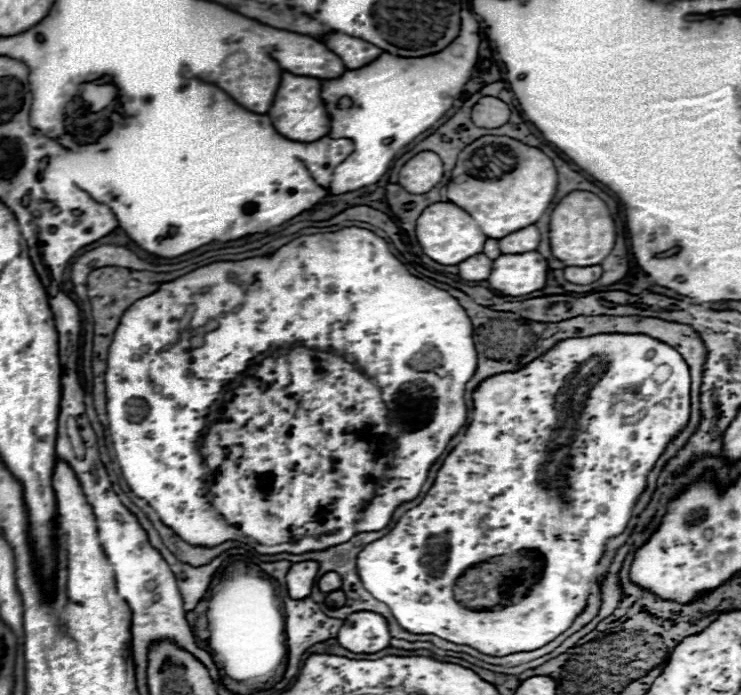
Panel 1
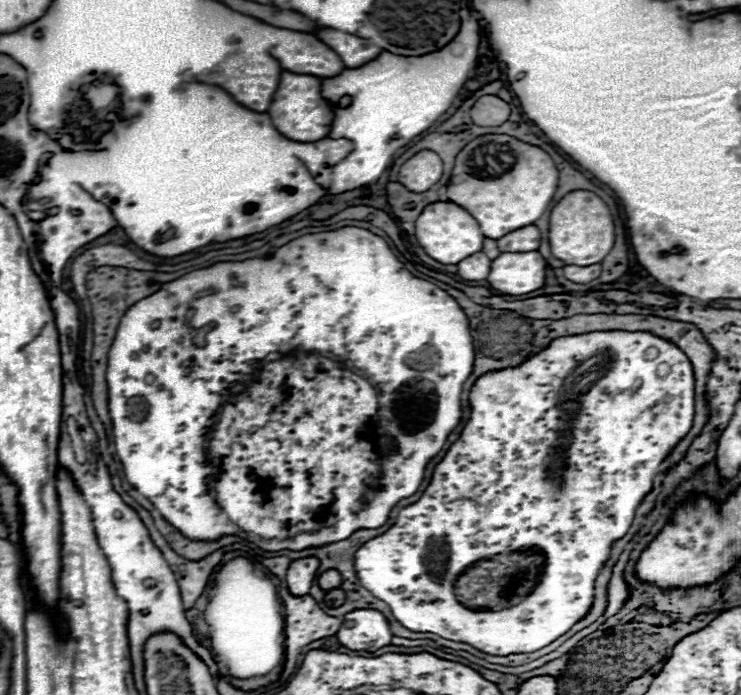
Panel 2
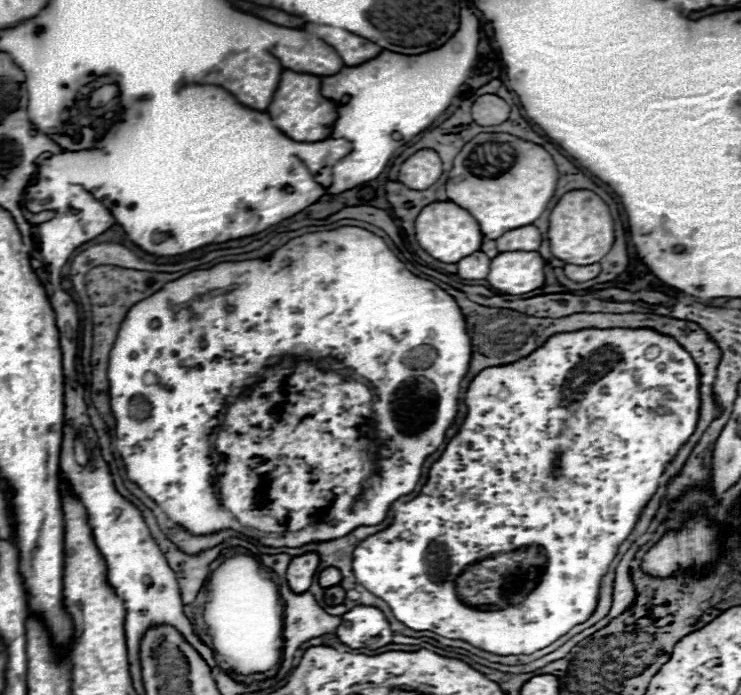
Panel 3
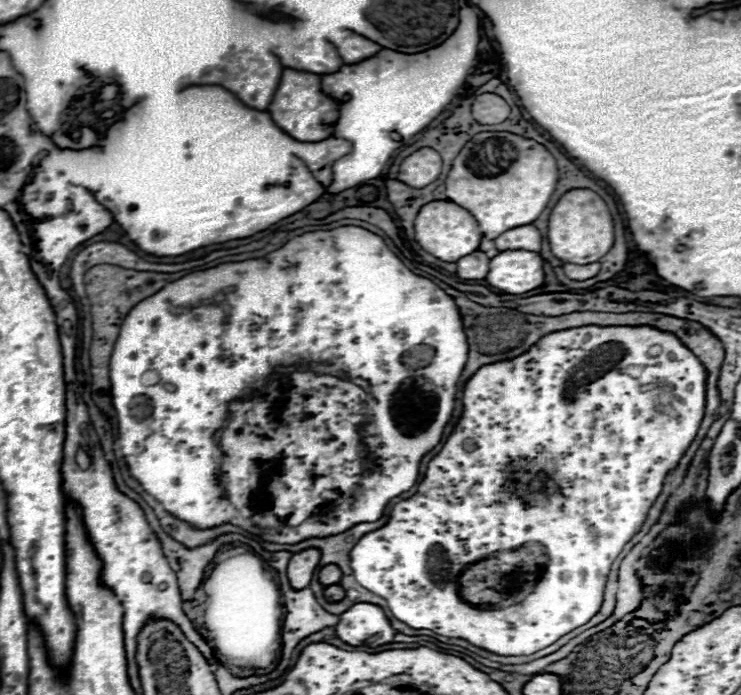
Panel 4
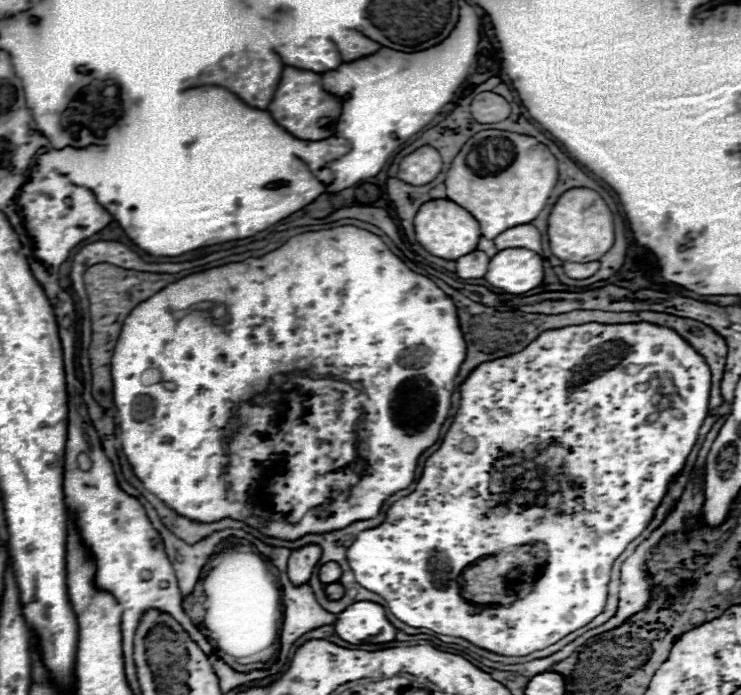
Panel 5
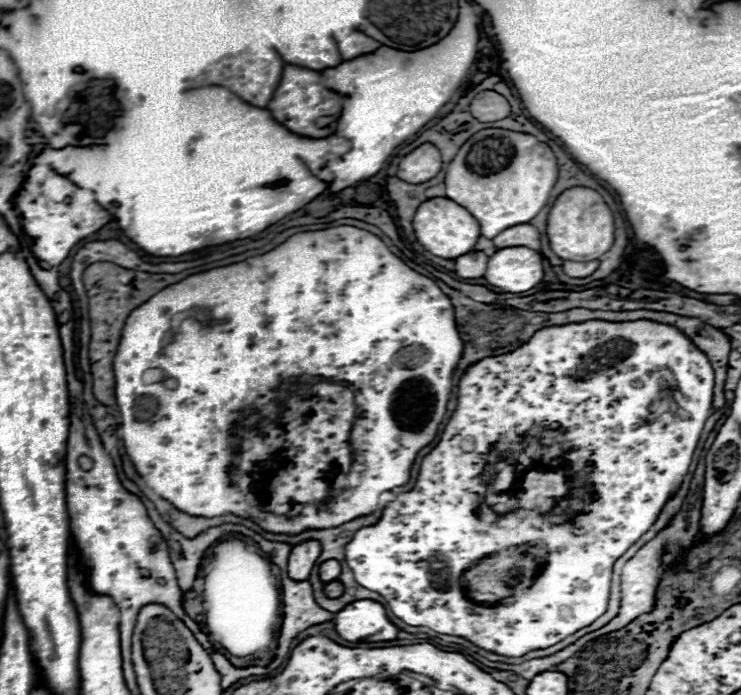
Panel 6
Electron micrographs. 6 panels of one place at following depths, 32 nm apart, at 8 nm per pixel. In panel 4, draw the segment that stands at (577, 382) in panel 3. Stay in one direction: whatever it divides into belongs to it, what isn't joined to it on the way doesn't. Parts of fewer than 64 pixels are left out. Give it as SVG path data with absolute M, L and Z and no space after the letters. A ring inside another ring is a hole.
M590 324L584 328L566 328L560 332L550 332L548 336L542 336L542 340L536 342L536 346L528 348L528 352L524 352L524 354L520 354L512 360L504 360L502 364L496 362L496 364L486 364L486 366L478 368L462 388L462 414L458 416L442 450L428 462L428 468L424 472L424 478L420 480L418 492L414 496L394 504L390 510L388 522L382 528L364 534L356 542L356 546L350 550L350 566L356 576L356 582L360 586L364 586L366 590L384 598L388 602L388 608L392 610L392 614L400 622L408 624L410 628L418 628L418 630L426 628L426 630L432 630L432 632L448 636L448 638L462 638L474 646L484 648L498 656L526 656L526 654L532 654L536 650L542 650L542 648L554 644L558 638L562 638L564 634L572 632L574 628L586 624L592 616L596 616L600 612L612 562L622 552L624 544L634 534L640 532L650 506L656 502L656 498L662 492L666 474L678 466L680 458L684 456L684 452L688 450L688 446L692 444L692 440L700 428L700 422L704 418L704 408L706 408L706 376L708 374L706 374L704 364L690 352L690 348L686 348L680 342L680 338L676 338L670 332L664 332L664 330L658 330L652 326L644 326L644 324L642 326L612 326L612 328L600 328L596 324ZM654 346L658 346L658 350L660 350L656 356L650 354L650 350ZM662 400L666 401L667 406L665 407L670 406L674 414L660 414L658 408L661 407ZM526 466L528 466L528 470L524 474L528 474L528 476L524 480L514 482L508 478L508 474L512 470L522 470ZM526 542L540 542L548 548L548 559L543 576L536 583L534 592L528 594L522 602L496 612L494 618L496 618L496 622L502 622L502 624L490 624L490 612L494 612L494 610L480 610L472 604L466 604L458 596L456 580L468 564L484 560L494 552L508 550L508 546L524 546Z

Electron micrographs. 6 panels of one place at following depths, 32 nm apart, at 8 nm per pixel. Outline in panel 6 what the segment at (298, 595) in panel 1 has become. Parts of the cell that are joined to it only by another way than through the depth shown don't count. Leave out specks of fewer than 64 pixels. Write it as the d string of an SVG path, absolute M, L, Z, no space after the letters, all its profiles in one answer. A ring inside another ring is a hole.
M306 540L296 546L292 546L288 556L288 576L292 580L308 580L312 566L316 564L316 558L320 556L322 548L318 540Z

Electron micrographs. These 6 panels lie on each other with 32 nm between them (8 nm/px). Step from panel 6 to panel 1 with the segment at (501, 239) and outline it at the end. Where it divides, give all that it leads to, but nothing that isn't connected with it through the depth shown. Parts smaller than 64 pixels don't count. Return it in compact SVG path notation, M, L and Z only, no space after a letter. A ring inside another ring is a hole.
M536 226L522 228L520 232L512 232L512 236L504 236L504 240L498 240L502 254L524 254L536 250L540 244L540 232Z

